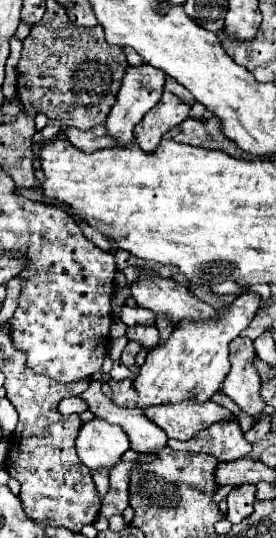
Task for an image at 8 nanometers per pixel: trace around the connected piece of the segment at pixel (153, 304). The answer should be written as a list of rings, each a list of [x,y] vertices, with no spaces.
[[[143,272],[141,280],[131,286],[131,296],[137,306],[151,310],[155,318],[169,320],[173,328],[185,320],[195,322],[217,318],[217,312],[209,304],[191,296],[185,286],[165,278],[149,278],[147,274],[149,272]]]

